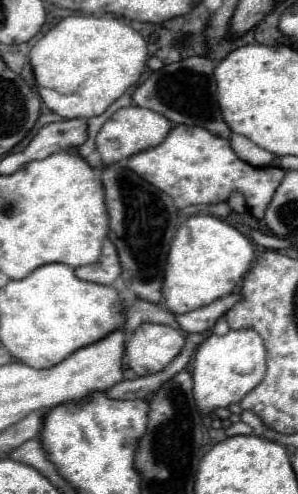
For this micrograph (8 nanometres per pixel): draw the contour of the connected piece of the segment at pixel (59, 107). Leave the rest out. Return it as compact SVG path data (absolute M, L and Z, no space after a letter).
M68 16L30 50L38 94L62 118L92 118L102 114L140 80L146 60L148 48L144 38L112 16Z

